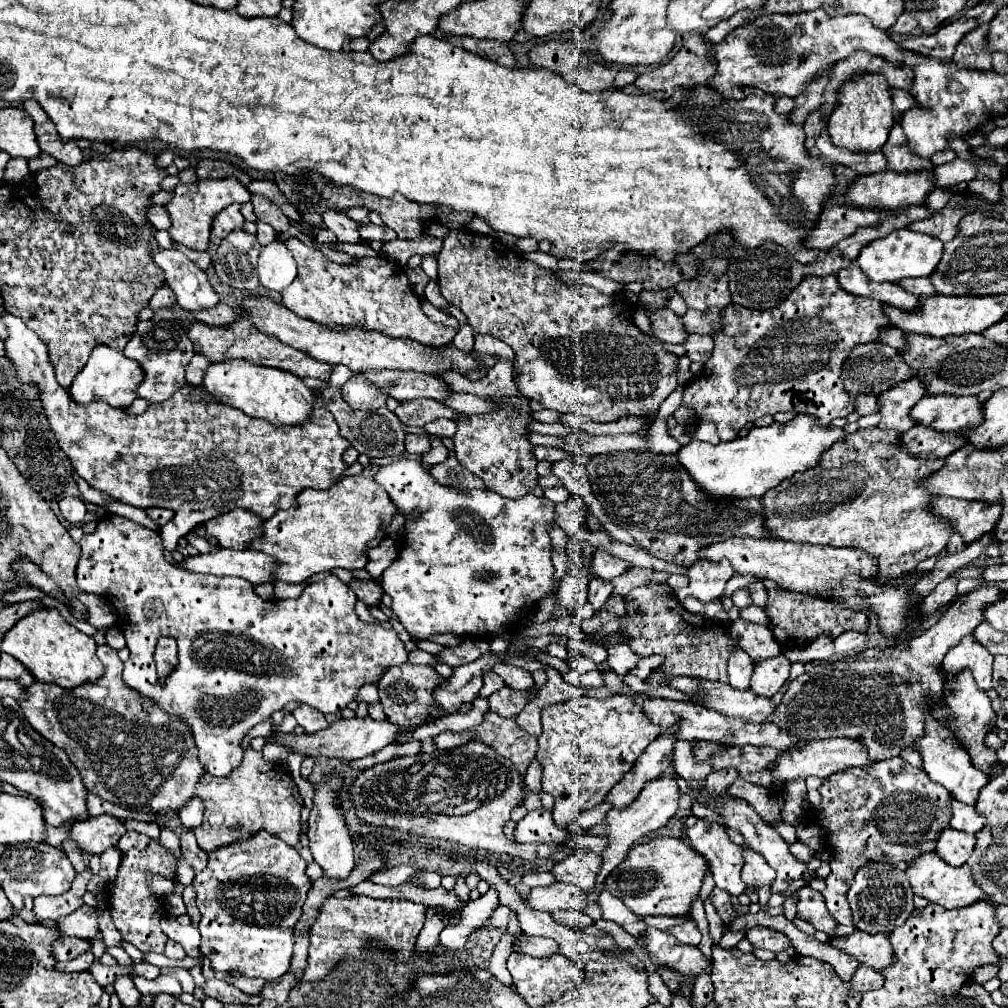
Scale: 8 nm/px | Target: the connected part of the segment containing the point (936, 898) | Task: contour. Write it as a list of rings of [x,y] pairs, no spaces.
[[[923,852],[923,854],[915,856],[911,862],[907,862],[905,874],[917,896],[923,896],[929,902],[939,904],[943,908],[963,908],[967,904],[973,904],[975,900],[989,900],[989,896],[985,896],[983,890],[971,878],[967,864],[963,864],[963,866],[945,864],[935,852]]]

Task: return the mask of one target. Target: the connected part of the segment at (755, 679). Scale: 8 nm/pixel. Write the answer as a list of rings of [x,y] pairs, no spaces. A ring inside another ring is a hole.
[[[777,654],[769,660],[759,662],[751,676],[751,690],[757,692],[757,696],[761,694],[771,698],[787,682],[789,668],[791,668],[791,662],[783,654]]]

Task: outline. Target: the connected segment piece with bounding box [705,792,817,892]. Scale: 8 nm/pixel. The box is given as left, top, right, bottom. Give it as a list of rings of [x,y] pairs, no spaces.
[[[729,792],[709,794],[705,806],[707,806],[709,810],[717,812],[717,814],[723,818],[723,824],[725,824],[725,826],[737,830],[737,832],[745,838],[745,846],[747,846],[747,848],[759,852],[759,854],[769,862],[769,866],[775,868],[777,878],[775,878],[775,882],[771,884],[771,892],[785,892],[785,890],[789,888],[789,884],[791,884],[793,880],[799,880],[799,878],[803,878],[805,882],[811,882],[813,878],[817,878],[815,872],[809,872],[807,862],[795,858],[795,856],[791,854],[791,846],[789,846],[789,844],[777,834],[777,830],[775,830],[773,826],[765,824],[765,822],[761,820],[761,816],[759,816],[759,814],[757,814],[757,812],[755,812],[755,810],[743,800],[743,798],[731,796]]]

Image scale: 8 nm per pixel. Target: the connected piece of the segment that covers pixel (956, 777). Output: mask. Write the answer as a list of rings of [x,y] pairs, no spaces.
[[[929,720],[927,736],[915,744],[915,750],[923,756],[923,770],[935,784],[941,784],[943,788],[947,788],[955,800],[973,806],[977,802],[979,790],[989,782],[989,776],[973,766],[969,754],[963,748],[957,748],[953,740],[945,740],[945,734],[937,734],[937,732],[945,732],[945,730],[941,730],[939,724],[933,724],[933,720]]]

